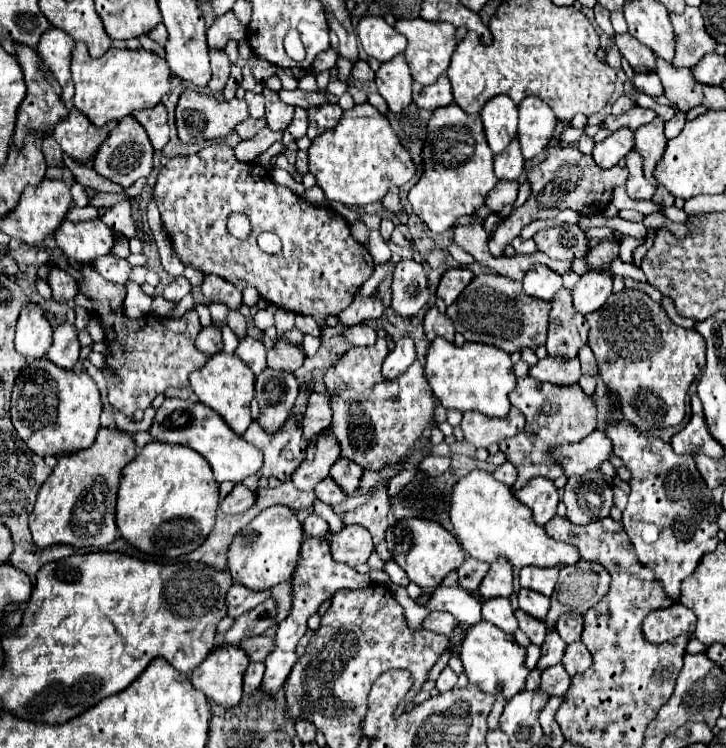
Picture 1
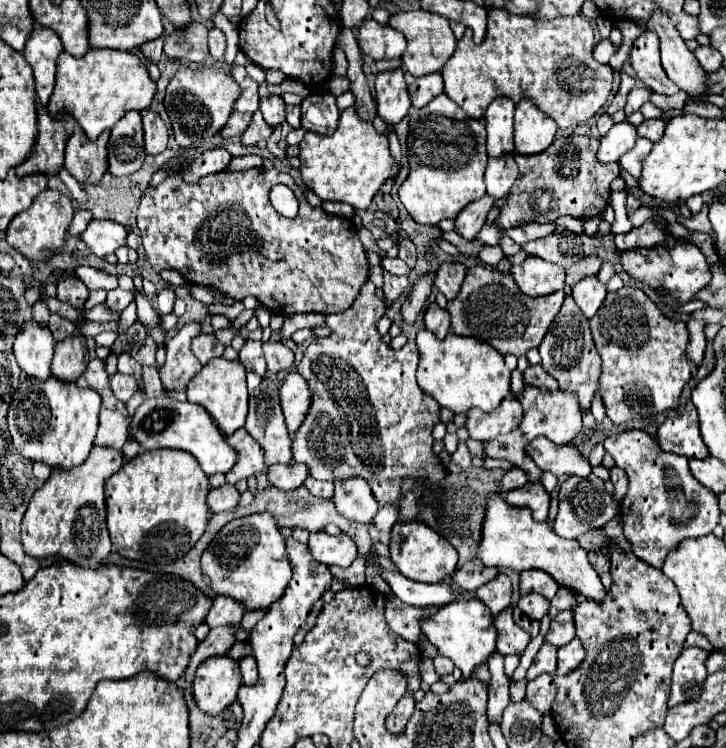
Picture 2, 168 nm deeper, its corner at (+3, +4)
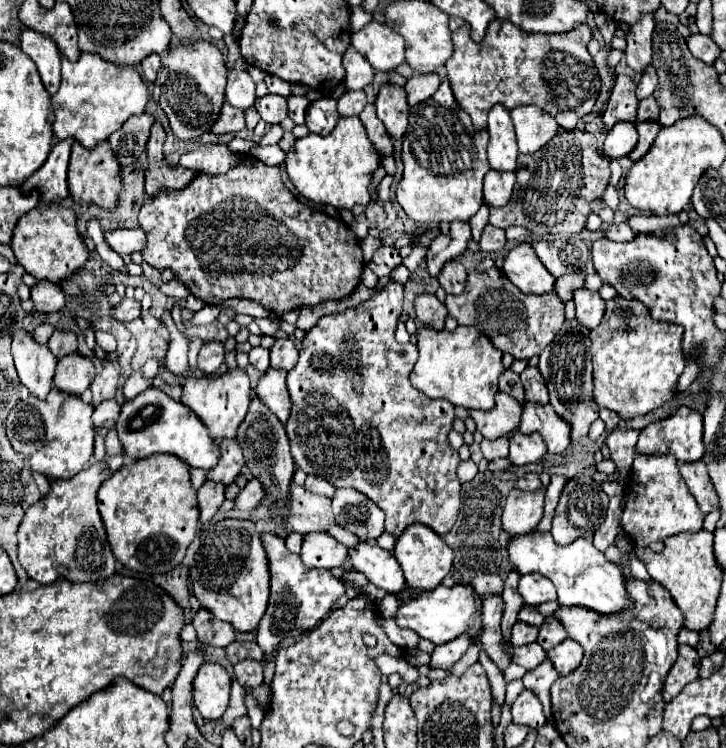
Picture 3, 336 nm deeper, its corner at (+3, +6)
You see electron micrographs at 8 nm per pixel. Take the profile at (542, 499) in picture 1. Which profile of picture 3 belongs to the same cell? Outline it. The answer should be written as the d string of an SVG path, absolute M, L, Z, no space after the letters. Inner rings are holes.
M514 488L504 506L502 530L508 532L510 536L528 534L540 522L542 512L544 512L544 490L522 492Z

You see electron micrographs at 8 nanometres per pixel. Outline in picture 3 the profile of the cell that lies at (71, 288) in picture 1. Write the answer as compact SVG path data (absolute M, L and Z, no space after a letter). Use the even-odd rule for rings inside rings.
M38 280L30 288L30 298L34 302L34 310L42 314L52 314L64 308L66 304L66 294L58 284L52 284L48 280Z

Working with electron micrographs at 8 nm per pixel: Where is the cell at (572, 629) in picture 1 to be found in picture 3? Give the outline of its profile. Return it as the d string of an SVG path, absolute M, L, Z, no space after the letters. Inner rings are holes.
M546 618L546 622L540 626L540 634L536 642L548 652L564 640L566 640L566 632L560 628L560 624L554 618Z

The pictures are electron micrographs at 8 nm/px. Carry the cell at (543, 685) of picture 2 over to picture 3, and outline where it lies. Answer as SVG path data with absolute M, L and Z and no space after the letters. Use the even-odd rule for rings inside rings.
M524 690L516 698L510 712L512 712L514 724L522 724L528 728L542 728L546 724L546 716L542 712L540 700L536 700L536 696L532 696L532 692L528 692L528 690Z

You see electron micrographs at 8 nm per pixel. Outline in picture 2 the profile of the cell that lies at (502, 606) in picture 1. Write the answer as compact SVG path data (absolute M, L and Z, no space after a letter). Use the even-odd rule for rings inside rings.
M504 608L498 616L496 616L496 630L500 630L500 646L498 652L500 654L512 654L512 652L524 652L524 648L530 642L530 634L524 632L512 618L512 608Z

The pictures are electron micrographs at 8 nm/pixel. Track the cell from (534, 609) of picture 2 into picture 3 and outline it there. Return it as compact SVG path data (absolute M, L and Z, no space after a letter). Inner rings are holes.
M522 608L518 614L518 620L528 626L542 626L544 624L544 616L532 608Z

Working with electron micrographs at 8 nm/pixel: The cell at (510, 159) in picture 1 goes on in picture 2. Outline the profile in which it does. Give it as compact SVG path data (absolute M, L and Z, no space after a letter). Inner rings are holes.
M506 154L500 158L488 160L484 182L486 182L490 196L494 196L494 198L506 196L516 178L518 178L518 166L514 162L514 154Z

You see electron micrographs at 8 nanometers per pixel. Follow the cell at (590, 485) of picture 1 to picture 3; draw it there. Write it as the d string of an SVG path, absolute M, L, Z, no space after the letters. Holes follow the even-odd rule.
M590 476L570 478L562 490L556 516L552 520L550 532L554 536L554 542L560 546L566 546L566 544L572 544L576 538L592 538L606 518L606 508L608 508L608 496L602 492L600 484L594 478Z

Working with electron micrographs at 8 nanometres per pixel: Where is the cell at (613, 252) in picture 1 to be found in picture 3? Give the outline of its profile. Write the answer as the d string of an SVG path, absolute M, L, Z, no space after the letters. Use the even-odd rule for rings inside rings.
M568 274L568 276L560 276L554 284L554 292L558 294L558 298L562 302L568 302L572 300L572 292L582 288L584 286L584 278L582 276L576 276L576 274Z

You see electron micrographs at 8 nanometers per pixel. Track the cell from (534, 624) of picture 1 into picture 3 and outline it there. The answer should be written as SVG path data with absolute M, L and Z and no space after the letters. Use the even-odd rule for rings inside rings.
M516 622L514 628L512 628L512 646L524 646L524 644L530 644L530 642L536 642L536 636L538 636L538 628L528 628L526 624L520 624Z

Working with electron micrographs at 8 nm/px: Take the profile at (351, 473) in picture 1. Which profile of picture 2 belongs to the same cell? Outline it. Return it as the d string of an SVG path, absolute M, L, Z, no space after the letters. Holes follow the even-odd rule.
M358 476L334 480L334 502L338 512L354 522L370 522L380 508L368 482Z

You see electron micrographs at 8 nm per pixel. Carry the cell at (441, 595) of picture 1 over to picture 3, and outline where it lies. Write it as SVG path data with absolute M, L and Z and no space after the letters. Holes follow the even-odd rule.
M360 542L348 548L348 560L356 572L364 574L374 586L380 586L386 592L400 592L406 586L402 568L396 564L394 554L378 544Z

